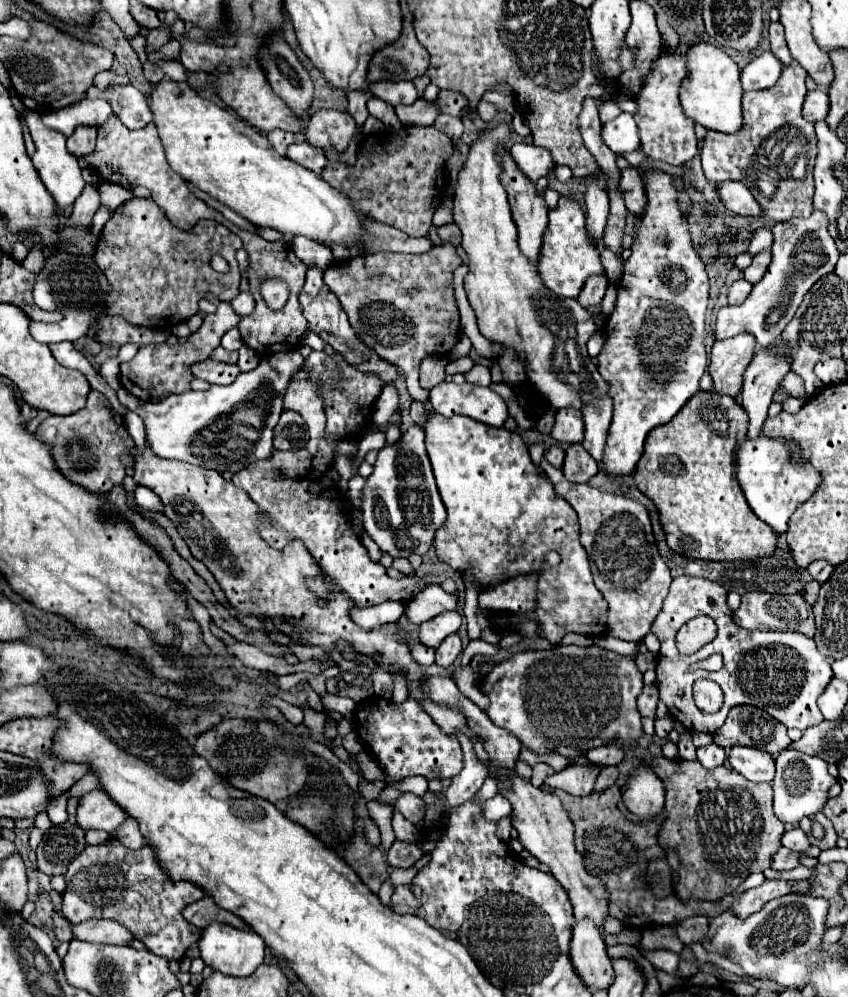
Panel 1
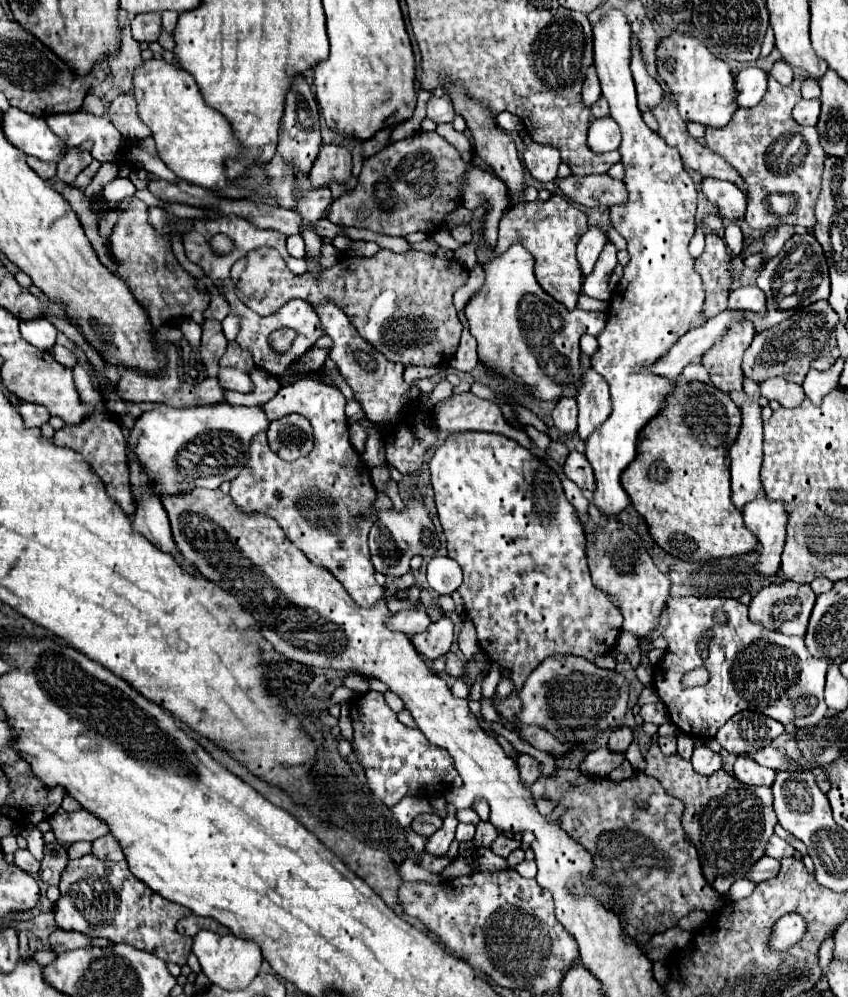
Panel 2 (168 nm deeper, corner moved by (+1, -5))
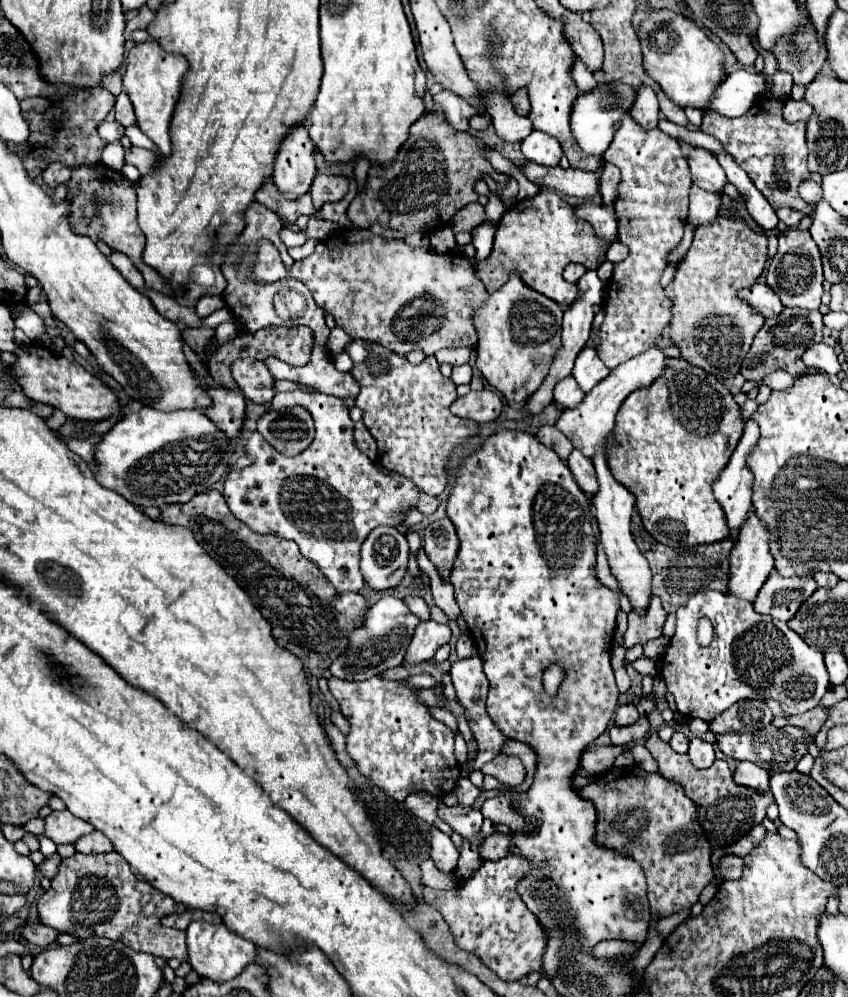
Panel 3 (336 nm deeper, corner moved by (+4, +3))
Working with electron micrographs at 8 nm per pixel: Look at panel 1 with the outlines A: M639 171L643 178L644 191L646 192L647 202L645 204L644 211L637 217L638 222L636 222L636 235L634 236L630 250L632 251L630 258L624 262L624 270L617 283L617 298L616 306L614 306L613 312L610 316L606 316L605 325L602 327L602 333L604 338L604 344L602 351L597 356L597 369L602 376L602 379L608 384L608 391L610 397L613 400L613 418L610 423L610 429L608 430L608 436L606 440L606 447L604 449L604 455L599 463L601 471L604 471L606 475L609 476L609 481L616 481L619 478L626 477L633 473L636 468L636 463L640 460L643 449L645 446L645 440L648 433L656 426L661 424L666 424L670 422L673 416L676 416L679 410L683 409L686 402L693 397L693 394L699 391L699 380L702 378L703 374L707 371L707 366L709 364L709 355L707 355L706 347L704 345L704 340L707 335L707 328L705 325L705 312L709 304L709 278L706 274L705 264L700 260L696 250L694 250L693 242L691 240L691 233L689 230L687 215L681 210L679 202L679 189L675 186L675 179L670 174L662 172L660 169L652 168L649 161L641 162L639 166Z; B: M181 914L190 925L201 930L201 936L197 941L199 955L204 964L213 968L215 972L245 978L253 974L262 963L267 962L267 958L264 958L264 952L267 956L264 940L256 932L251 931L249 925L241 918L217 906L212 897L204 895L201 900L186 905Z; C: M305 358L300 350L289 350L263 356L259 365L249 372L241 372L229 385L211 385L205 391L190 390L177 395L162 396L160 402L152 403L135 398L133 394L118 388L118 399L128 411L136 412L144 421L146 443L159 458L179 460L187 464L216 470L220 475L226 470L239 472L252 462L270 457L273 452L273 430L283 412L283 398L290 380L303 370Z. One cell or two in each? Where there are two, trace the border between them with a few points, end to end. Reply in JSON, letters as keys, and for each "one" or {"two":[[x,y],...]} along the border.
{"A":"one","B":{"two":[[248,929],[234,927],[217,920],[201,930]]},"C":"one"}

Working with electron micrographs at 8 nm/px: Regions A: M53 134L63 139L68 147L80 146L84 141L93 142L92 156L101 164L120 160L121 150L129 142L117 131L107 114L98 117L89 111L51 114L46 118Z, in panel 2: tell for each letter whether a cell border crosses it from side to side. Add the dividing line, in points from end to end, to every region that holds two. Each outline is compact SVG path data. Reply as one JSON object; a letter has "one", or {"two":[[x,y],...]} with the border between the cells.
{"A":"one"}

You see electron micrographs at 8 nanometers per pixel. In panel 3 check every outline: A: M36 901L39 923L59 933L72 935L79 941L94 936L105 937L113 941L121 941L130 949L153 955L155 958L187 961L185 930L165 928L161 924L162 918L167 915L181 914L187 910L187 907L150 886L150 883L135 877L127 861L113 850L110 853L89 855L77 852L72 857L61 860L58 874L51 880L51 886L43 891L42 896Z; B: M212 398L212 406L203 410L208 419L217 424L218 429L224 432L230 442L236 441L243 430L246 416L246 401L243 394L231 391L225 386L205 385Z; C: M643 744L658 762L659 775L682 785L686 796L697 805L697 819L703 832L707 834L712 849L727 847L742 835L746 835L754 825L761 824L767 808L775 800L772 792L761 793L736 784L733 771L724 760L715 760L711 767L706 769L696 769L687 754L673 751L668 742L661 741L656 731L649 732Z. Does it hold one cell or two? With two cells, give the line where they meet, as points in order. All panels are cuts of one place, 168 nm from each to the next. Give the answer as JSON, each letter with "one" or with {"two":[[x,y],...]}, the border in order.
{"A":"one","B":"one","C":"one"}

